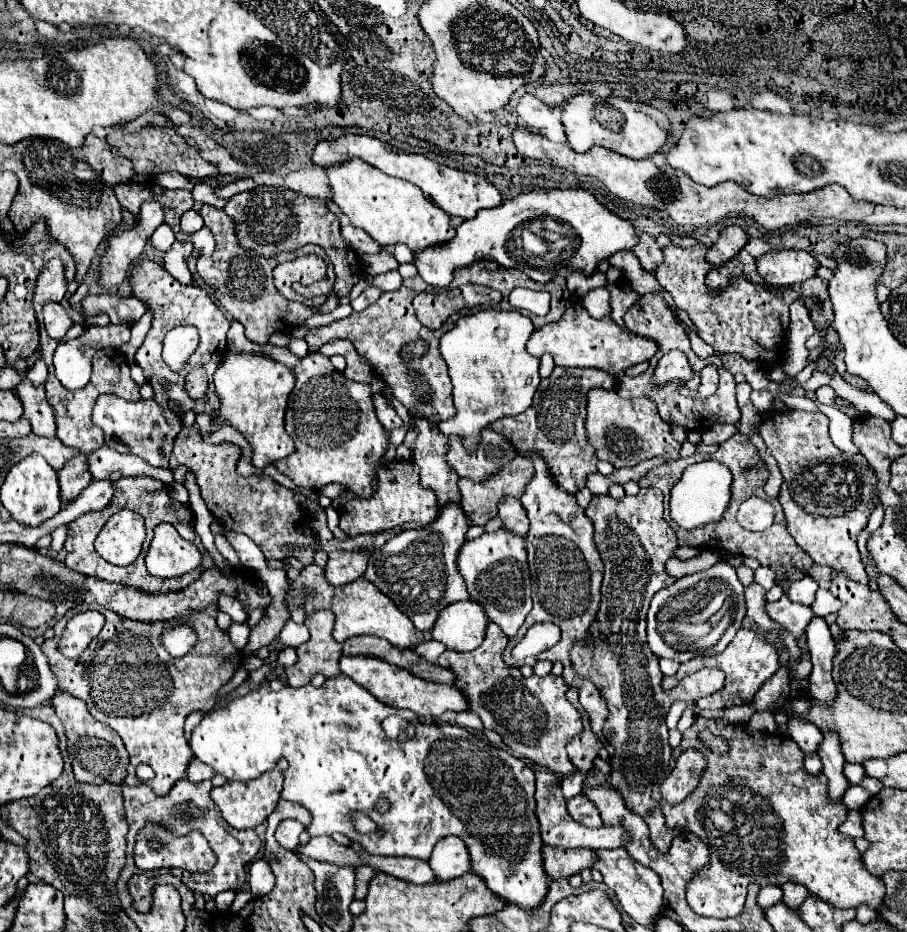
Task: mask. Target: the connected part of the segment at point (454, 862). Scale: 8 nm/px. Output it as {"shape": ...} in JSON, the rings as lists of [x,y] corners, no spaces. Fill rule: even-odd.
{"shape":[[[456,836],[442,838],[428,860],[430,868],[436,872],[438,880],[452,880],[468,872],[470,858],[464,842]]]}

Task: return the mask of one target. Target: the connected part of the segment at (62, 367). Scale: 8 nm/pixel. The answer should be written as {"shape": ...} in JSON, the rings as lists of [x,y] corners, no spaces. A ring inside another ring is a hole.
{"shape":[[[126,324],[90,326],[80,338],[60,342],[54,352],[54,376],[68,390],[80,390],[90,380],[91,359],[100,348],[120,348],[130,340],[130,328]]]}

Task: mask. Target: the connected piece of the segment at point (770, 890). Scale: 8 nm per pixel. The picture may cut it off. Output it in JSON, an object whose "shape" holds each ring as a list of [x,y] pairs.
{"shape":[[[764,886],[758,894],[758,904],[762,910],[778,904],[782,900],[782,894],[780,894],[780,886]]]}

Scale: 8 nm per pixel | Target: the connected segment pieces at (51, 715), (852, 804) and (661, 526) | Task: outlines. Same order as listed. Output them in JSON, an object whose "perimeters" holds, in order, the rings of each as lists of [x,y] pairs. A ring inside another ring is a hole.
{"perimeters":[[[[44,706],[44,708],[32,708],[32,710],[16,710],[18,714],[24,714],[24,716],[32,716],[32,718],[38,718],[38,720],[44,720],[48,722],[50,726],[54,726],[54,730],[58,732],[58,738],[60,738],[60,744],[68,744],[66,740],[66,734],[64,734],[64,726],[60,722],[60,718],[56,716],[54,708],[52,706]]],[[[854,786],[848,790],[848,798],[844,798],[844,804],[846,804],[846,808],[848,810],[860,810],[866,802],[868,802],[868,798],[870,798],[872,794],[868,792],[868,790],[864,790],[862,786],[860,786],[860,790],[854,790]]],[[[646,488],[640,490],[640,494],[624,496],[622,500],[594,496],[586,508],[586,516],[594,522],[594,540],[604,562],[602,604],[596,622],[592,624],[596,636],[594,650],[576,646],[576,650],[572,650],[572,662],[578,674],[596,682],[608,702],[610,714],[604,724],[604,736],[614,746],[614,756],[610,758],[610,782],[616,792],[620,792],[626,806],[644,818],[652,842],[664,852],[668,850],[662,848],[664,842],[672,842],[678,834],[664,826],[660,804],[652,798],[652,776],[666,770],[670,760],[664,718],[670,704],[676,700],[700,700],[702,696],[718,692],[724,686],[724,672],[718,668],[704,668],[686,676],[684,684],[664,692],[660,686],[662,672],[658,668],[658,658],[646,646],[648,604],[658,590],[674,582],[674,578],[666,574],[664,564],[676,550],[676,532],[664,520],[662,492],[658,488]]]]}

